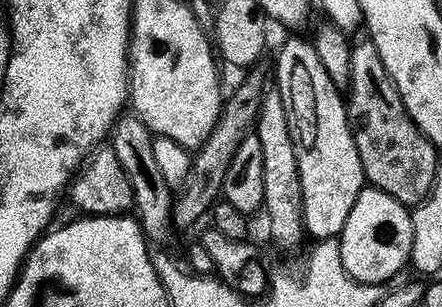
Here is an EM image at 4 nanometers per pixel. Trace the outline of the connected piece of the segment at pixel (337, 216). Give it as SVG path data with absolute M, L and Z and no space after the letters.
M288 38L278 51L277 88L286 102L288 129L296 149L306 234L315 235L316 240L334 239L343 232L349 209L353 209L353 201L357 201L365 186L347 104L307 39Z

